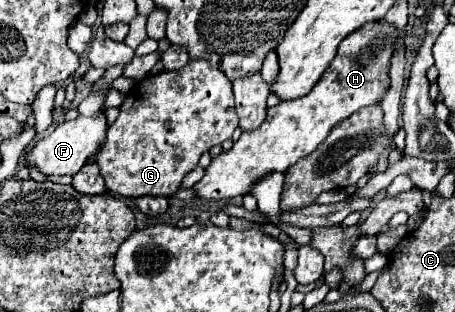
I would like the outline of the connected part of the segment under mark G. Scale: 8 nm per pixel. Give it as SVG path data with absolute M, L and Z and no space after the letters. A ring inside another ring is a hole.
M205 60L189 62L185 68L177 72L161 72L157 76L149 76L141 80L135 88L129 90L125 102L121 104L119 118L111 124L107 132L107 142L97 154L97 164L101 168L101 176L105 180L107 190L123 198L139 198L139 196L171 196L181 186L181 180L187 172L191 172L203 152L209 152L211 146L223 144L233 136L237 128L237 114L233 102L233 90L229 78L213 68Z

